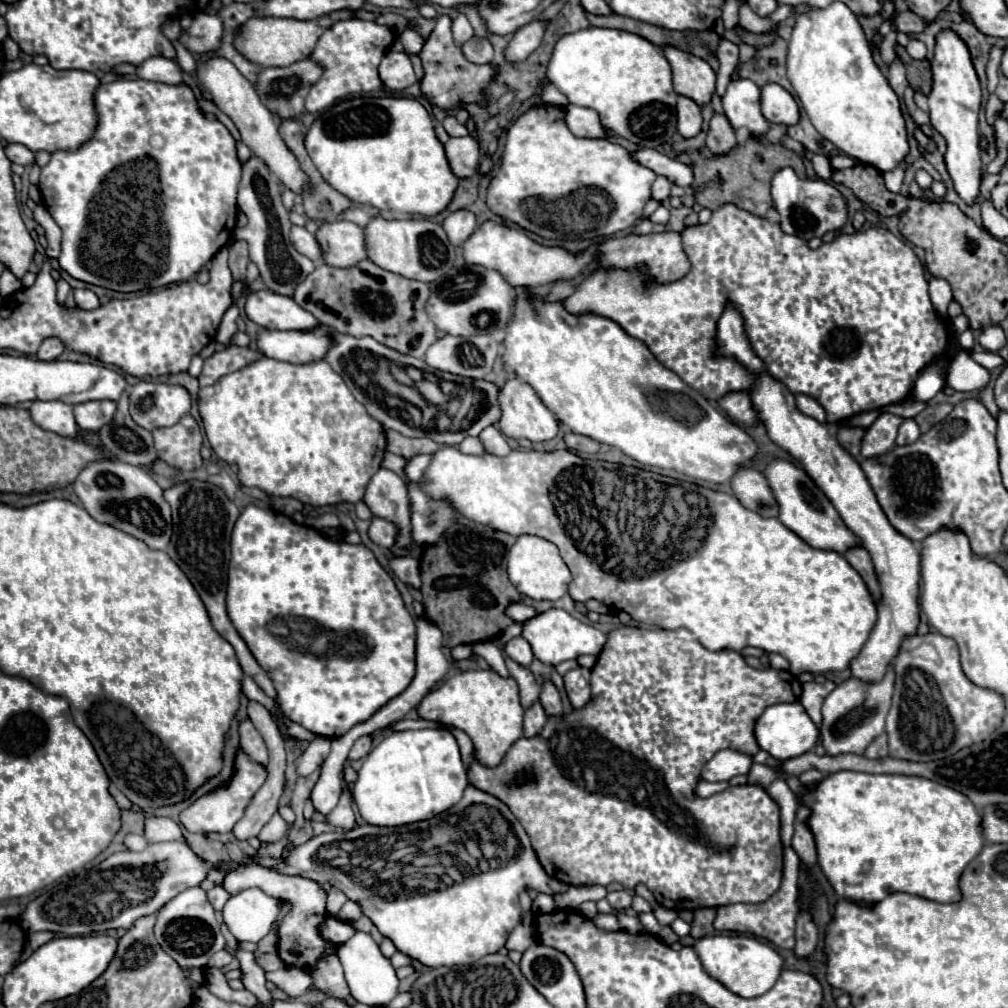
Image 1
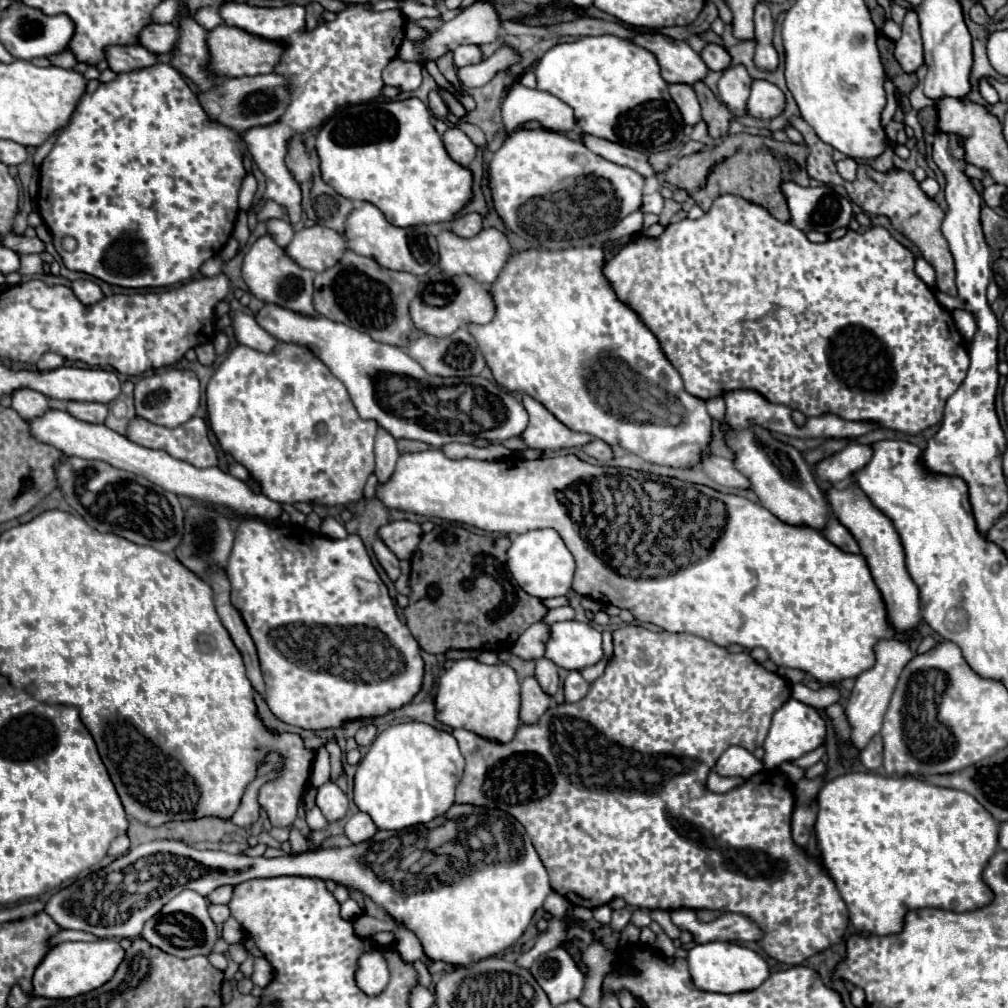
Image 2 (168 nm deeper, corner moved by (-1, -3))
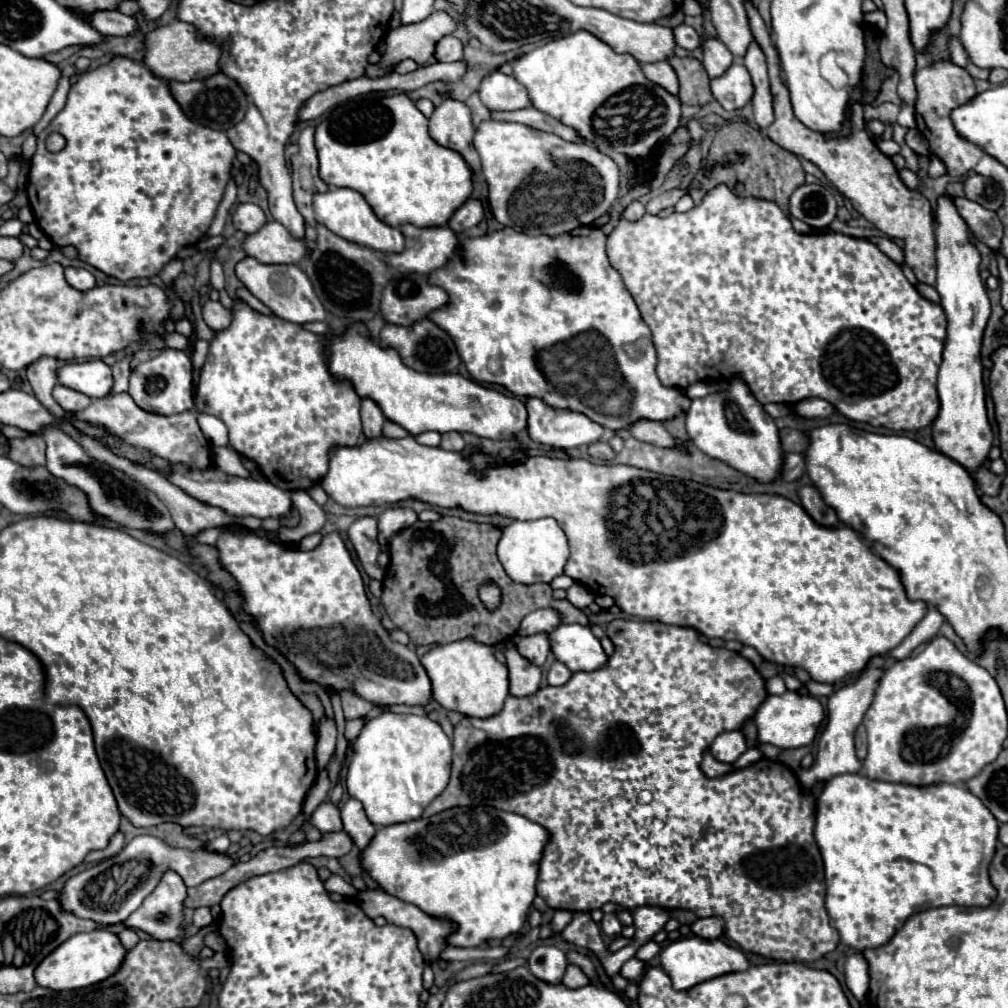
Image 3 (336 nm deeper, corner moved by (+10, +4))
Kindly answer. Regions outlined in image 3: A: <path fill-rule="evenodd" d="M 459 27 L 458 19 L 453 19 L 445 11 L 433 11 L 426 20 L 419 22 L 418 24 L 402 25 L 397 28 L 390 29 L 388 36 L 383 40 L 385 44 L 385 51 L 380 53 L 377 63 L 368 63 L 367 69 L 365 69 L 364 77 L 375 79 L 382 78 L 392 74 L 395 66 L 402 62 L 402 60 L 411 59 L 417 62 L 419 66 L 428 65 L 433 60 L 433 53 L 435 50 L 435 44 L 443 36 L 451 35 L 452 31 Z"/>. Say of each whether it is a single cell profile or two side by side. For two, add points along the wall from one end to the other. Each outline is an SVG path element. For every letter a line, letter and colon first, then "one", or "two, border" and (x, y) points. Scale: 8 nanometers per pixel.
A: one

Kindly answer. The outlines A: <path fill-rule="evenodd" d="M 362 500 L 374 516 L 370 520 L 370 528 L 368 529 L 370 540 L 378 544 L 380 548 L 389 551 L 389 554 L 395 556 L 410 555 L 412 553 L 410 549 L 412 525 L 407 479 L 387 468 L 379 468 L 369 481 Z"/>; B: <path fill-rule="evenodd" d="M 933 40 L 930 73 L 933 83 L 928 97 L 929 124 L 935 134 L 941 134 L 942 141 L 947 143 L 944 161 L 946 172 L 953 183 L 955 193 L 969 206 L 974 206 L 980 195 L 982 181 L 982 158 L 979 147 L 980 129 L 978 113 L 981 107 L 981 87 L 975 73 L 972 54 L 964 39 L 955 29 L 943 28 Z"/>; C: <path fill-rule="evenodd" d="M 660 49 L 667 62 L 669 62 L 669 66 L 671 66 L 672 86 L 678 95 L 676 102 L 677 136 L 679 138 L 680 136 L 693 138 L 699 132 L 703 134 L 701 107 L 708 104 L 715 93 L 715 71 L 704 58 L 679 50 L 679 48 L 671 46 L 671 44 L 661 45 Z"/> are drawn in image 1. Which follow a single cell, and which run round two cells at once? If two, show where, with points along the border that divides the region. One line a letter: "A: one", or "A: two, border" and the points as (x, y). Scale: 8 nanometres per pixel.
A: two, border (374, 517), (388, 519), (398, 528), (399, 532), (396, 542), (389, 551)
B: one
C: two, border (678, 95), (682, 94), (690, 97), (700, 107)

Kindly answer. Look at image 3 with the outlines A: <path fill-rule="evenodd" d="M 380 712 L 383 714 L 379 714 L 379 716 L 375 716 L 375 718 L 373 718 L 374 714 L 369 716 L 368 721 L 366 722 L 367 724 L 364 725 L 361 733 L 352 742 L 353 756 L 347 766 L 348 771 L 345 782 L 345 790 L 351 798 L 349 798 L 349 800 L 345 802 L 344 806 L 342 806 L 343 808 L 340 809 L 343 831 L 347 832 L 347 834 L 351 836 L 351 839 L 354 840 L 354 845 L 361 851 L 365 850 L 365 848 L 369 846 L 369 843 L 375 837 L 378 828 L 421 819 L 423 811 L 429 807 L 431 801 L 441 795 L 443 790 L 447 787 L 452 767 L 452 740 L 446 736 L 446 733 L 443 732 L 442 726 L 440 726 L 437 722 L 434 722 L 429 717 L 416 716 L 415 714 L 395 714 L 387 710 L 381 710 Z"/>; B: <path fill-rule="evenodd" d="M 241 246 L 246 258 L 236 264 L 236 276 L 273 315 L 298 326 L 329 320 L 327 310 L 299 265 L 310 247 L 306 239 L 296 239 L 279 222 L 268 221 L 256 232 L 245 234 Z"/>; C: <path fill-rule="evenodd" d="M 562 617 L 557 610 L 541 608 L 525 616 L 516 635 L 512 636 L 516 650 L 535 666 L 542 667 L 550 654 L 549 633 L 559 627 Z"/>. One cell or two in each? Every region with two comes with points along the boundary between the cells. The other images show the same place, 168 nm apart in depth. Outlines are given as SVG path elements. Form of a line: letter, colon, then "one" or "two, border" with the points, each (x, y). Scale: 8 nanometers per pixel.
A: two, border (351, 798), (354, 797), (362, 805), (366, 817), (377, 828)
B: two, border (246, 257), (254, 257), (258, 261), (268, 264), (298, 264)
C: two, border (548, 633), (543, 631), (529, 635), (516, 635)

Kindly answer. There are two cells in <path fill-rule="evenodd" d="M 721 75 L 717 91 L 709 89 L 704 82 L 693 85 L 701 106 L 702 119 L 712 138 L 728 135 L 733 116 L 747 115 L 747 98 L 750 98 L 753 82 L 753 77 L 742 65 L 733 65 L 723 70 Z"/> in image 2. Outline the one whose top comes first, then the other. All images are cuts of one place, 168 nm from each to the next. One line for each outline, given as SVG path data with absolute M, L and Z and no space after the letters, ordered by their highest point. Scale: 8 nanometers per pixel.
M742 65L723 70L716 94L735 117L747 115L747 98L750 98L751 82L748 71Z
M704 82L693 85L694 92L701 106L702 119L707 125L709 136L724 138L728 135L733 113L720 101L716 91L709 89Z

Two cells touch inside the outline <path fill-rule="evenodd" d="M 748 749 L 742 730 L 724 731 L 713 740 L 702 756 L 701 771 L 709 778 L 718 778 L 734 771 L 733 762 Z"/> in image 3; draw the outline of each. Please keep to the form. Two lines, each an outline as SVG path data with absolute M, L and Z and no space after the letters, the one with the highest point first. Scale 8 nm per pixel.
M742 730L724 731L713 740L709 753L719 762L732 764L748 749Z
M709 751L703 753L700 767L701 771L705 773L705 776L709 778L718 778L718 776L726 775L735 770L732 764L716 760Z

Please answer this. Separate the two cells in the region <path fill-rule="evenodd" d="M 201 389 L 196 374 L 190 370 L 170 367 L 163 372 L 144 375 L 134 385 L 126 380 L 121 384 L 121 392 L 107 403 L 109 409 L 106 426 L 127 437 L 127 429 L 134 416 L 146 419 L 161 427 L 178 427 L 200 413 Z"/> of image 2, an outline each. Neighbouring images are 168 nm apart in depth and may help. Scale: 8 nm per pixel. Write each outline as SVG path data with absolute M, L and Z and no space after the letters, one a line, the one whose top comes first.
M170 367L163 372L144 375L135 385L133 400L137 417L161 427L178 427L200 413L201 389L196 374Z
M126 380L121 384L121 392L118 397L107 403L109 414L105 424L123 437L127 437L128 424L136 416L133 400L134 389L135 385Z

